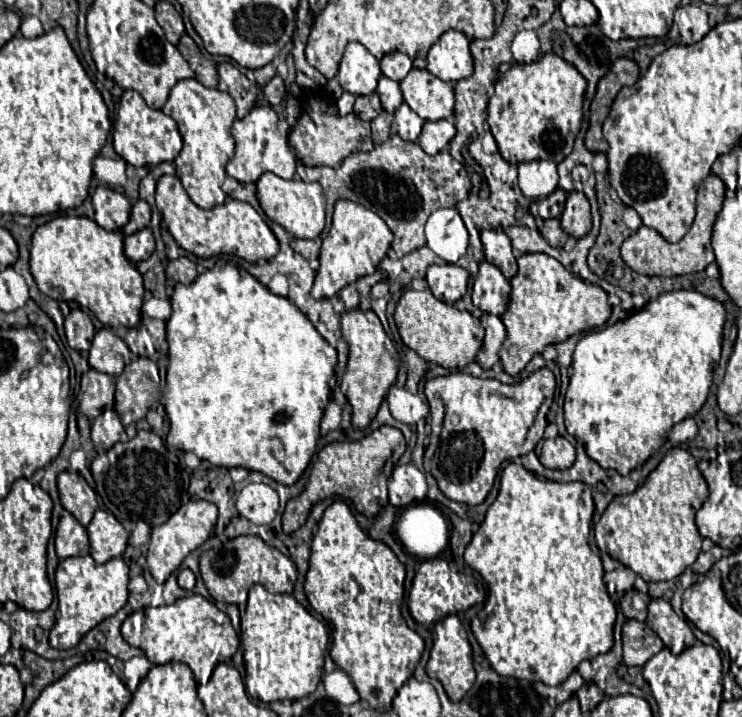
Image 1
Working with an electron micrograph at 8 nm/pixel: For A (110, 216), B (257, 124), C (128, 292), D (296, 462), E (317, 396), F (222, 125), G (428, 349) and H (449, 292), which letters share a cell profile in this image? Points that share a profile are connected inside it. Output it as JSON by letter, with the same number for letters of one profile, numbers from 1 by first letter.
{"A":1,"B":2,"C":3,"D":4,"E":4,"F":5,"G":6,"H":7}

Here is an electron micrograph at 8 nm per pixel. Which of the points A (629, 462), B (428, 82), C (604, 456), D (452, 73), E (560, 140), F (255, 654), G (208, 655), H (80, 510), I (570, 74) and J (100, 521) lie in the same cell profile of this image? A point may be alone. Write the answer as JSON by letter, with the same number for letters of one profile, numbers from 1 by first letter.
{"A":1,"B":2,"C":1,"D":3,"E":4,"F":5,"G":6,"H":7,"I":4,"J":8}

